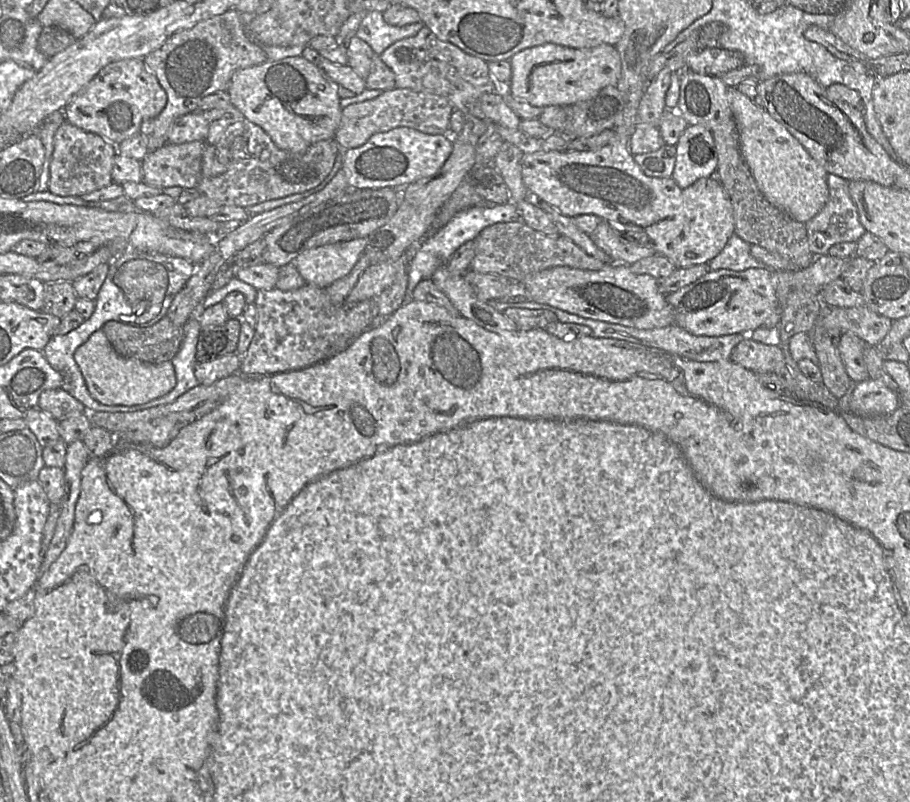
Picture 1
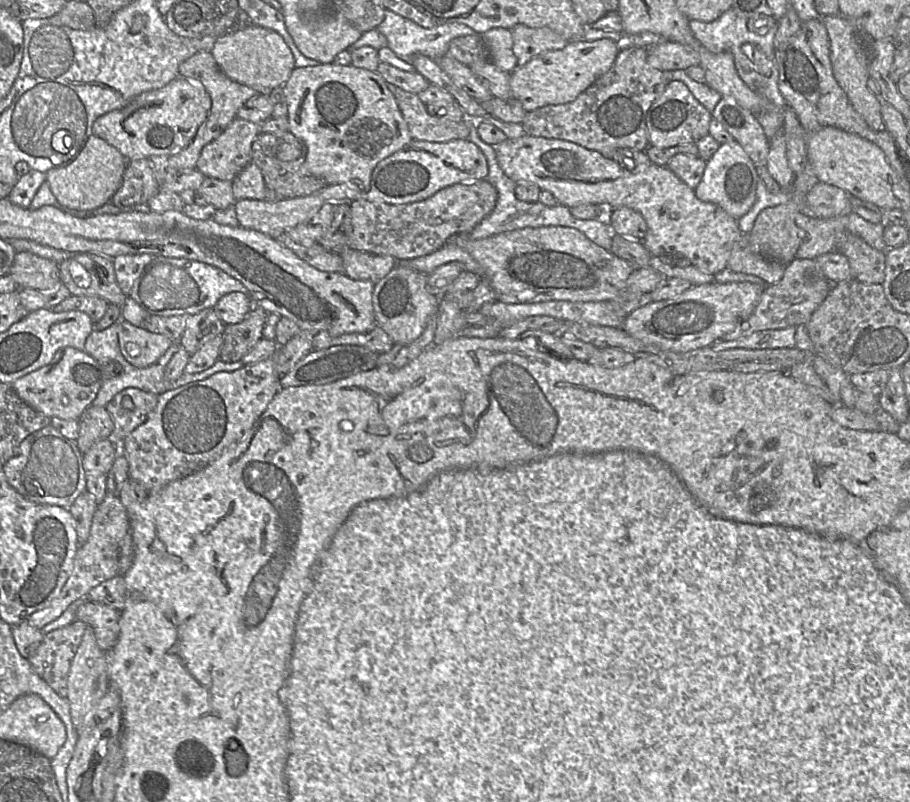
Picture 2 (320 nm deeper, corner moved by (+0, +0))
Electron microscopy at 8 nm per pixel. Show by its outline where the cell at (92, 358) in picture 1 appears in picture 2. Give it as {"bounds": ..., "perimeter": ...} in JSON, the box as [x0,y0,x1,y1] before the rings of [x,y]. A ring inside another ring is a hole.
{"bounds":[118,321,174,369],"perimeter":[[[123,321],[118,326],[118,343],[124,359],[132,366],[142,369],[156,363],[174,342],[164,334],[152,333],[127,321]]]}

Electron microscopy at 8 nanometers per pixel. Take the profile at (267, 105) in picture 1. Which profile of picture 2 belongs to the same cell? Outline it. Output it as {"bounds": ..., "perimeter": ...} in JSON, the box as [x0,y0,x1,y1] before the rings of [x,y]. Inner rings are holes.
{"bounds":[281,63,414,192],"perimeter":[[[320,63],[317,66],[295,67],[287,82],[281,87],[284,100],[287,105],[287,119],[289,131],[300,139],[305,145],[305,171],[326,182],[326,185],[342,184],[356,185],[359,190],[367,192],[370,188],[371,174],[375,166],[386,157],[405,148],[414,139],[412,138],[408,125],[399,109],[396,98],[389,89],[389,83],[376,71],[370,71],[364,68],[358,68],[333,64]]]}

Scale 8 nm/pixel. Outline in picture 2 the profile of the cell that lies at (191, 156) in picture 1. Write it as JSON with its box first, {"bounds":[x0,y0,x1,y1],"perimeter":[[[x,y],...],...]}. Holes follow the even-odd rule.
{"bounds":[195,118,261,181],"perimeter":[[[235,118],[216,139],[203,147],[195,169],[208,178],[232,181],[252,162],[252,144],[261,133],[260,124]]]}

